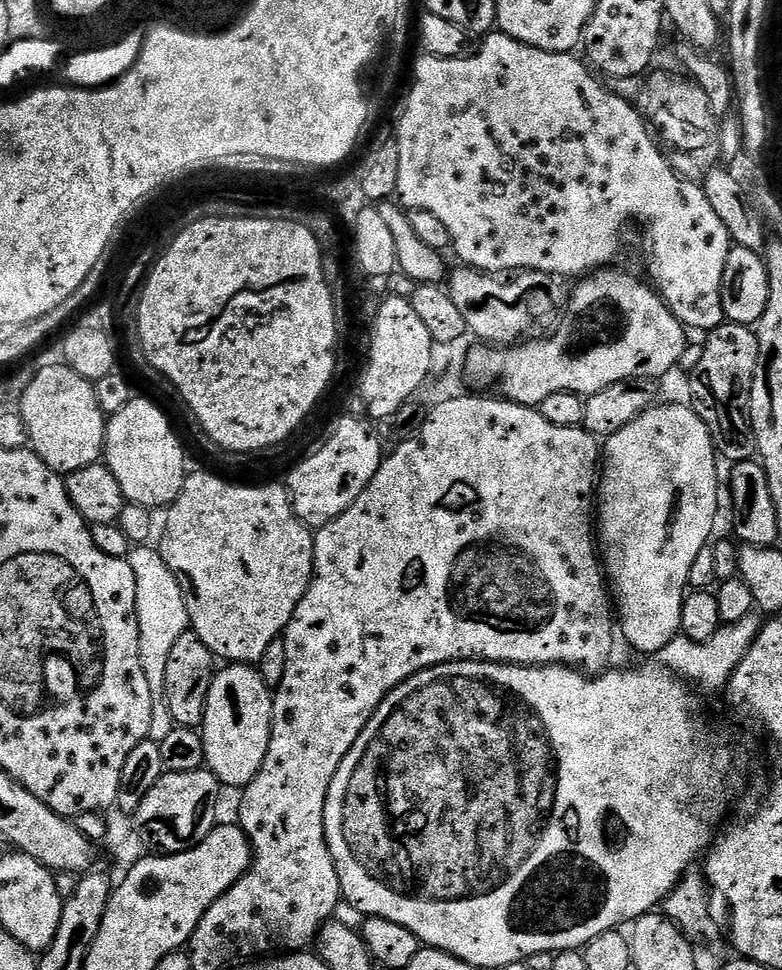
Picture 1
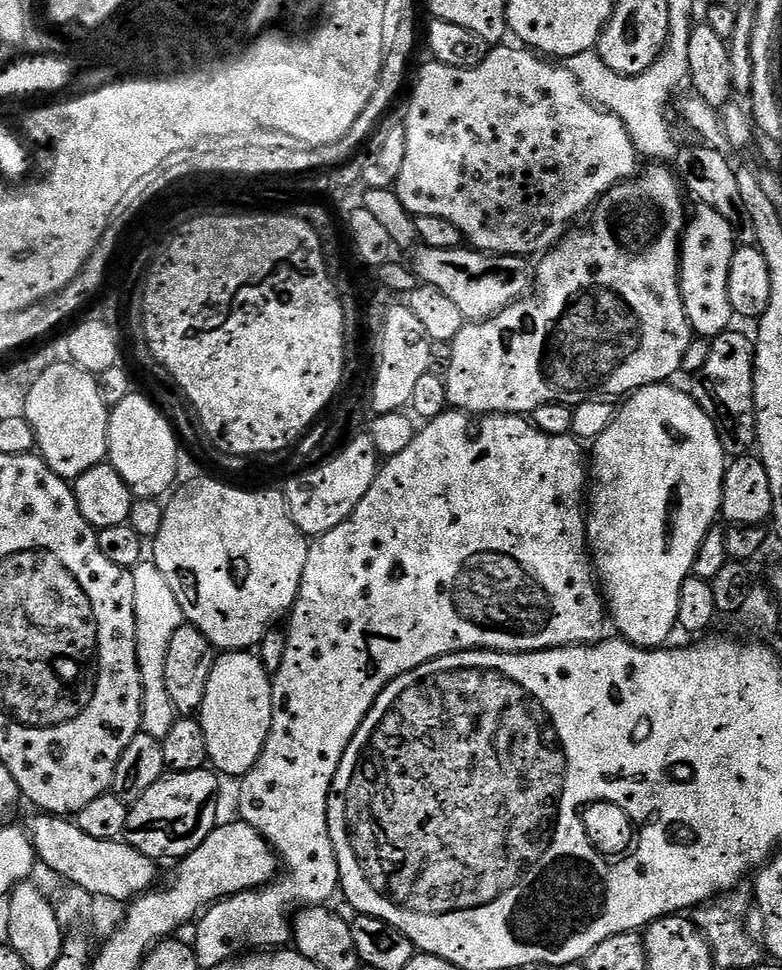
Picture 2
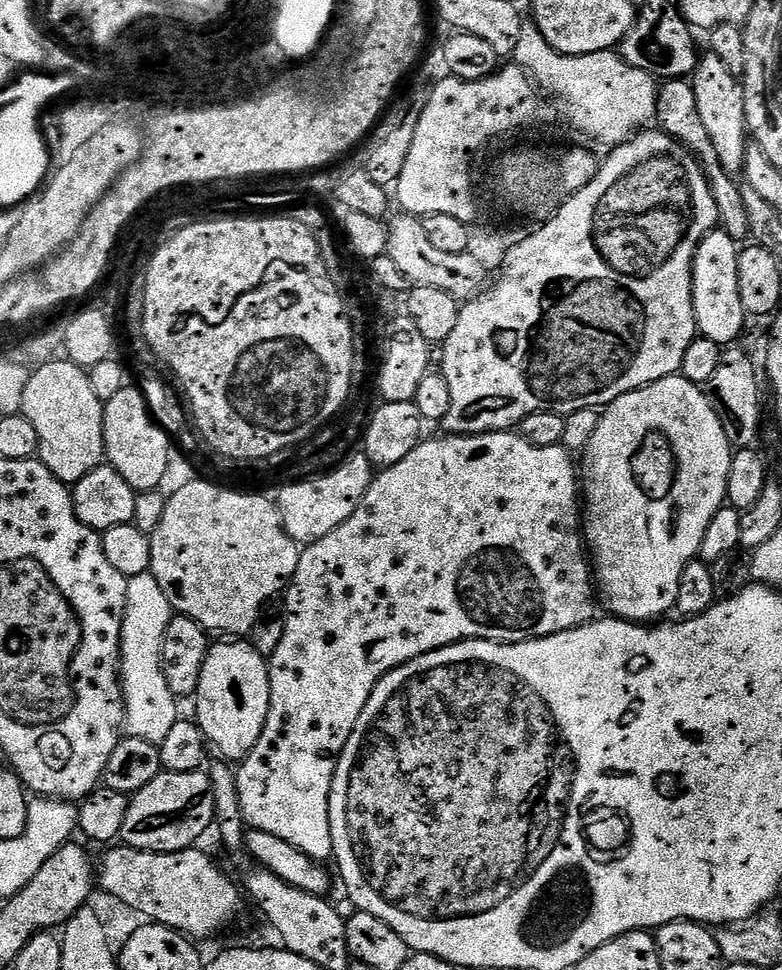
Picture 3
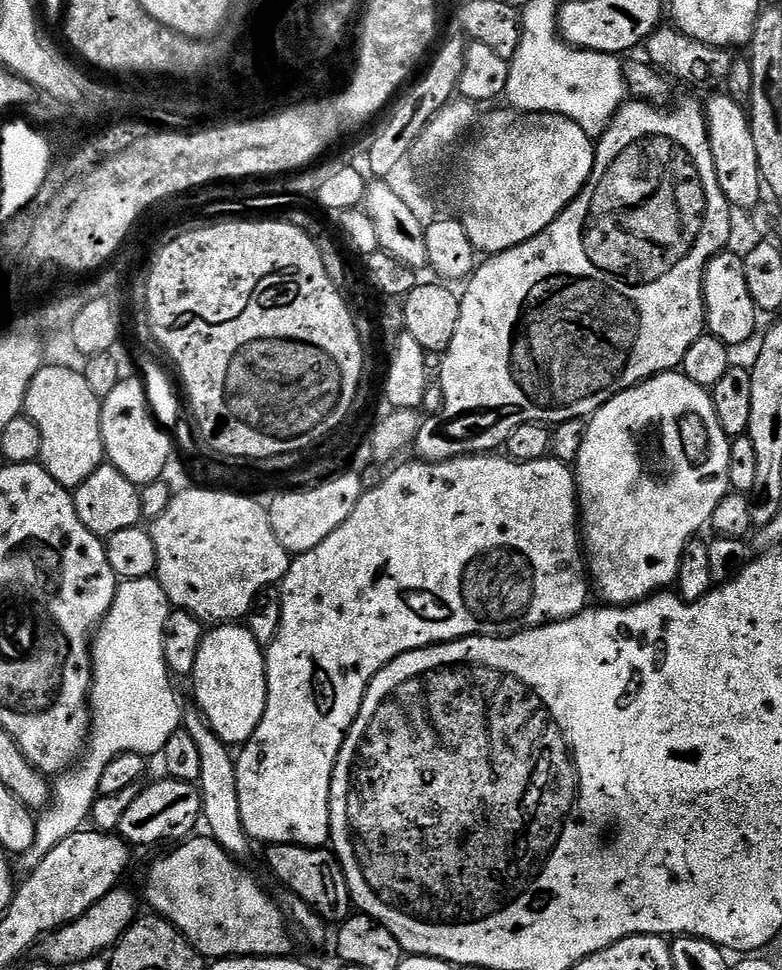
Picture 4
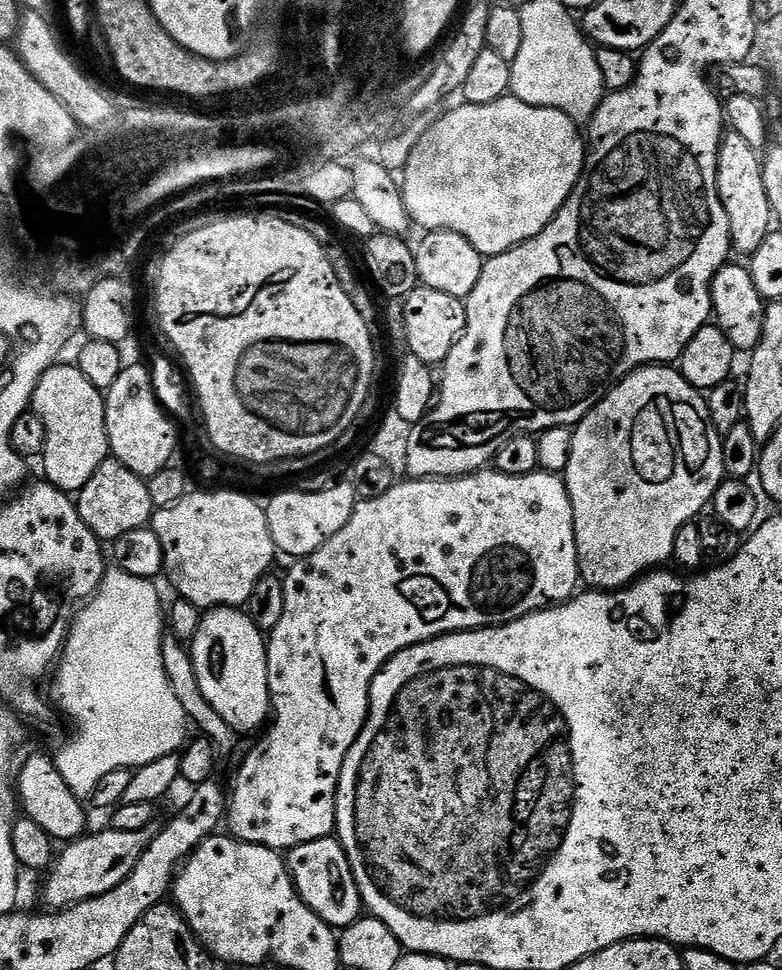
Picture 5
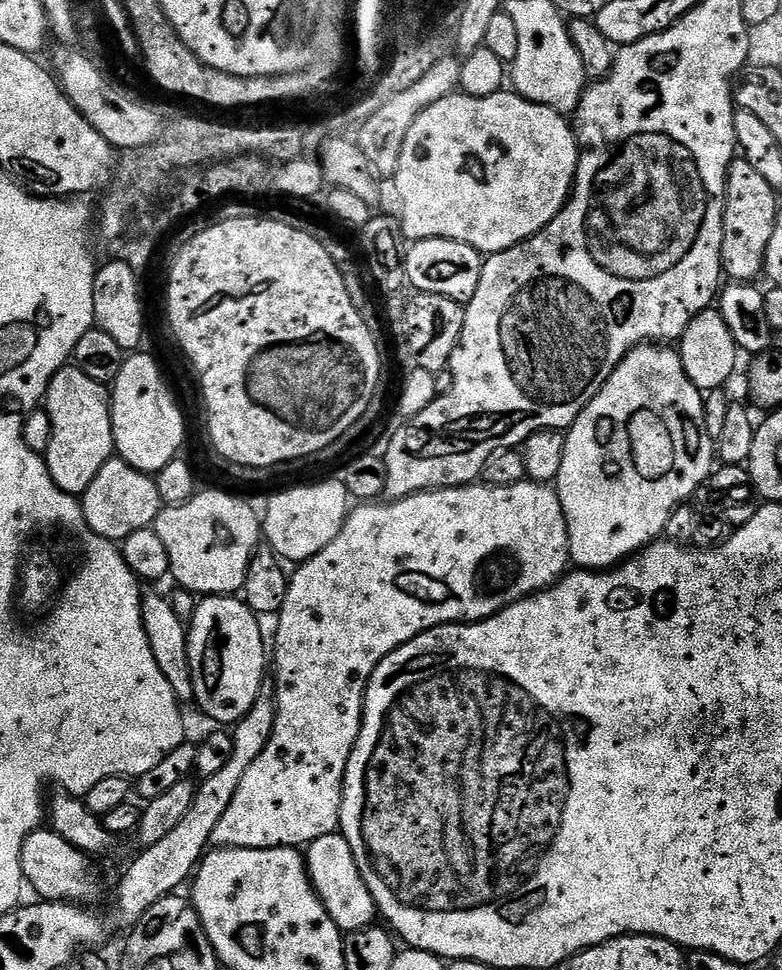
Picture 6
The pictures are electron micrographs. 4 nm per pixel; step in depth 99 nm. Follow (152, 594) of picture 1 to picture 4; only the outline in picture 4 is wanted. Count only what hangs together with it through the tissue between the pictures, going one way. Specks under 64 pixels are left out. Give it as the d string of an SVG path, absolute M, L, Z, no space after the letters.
M147 576L146 578L138 578L137 580L125 580L117 587L116 597L110 606L110 610L106 614L103 624L100 625L93 641L92 641L92 691L90 693L90 711L92 714L92 730L88 737L88 747L82 757L82 766L78 767L78 780L84 784L87 783L91 776L99 775L102 770L106 770L106 766L110 766L110 762L115 756L121 756L127 752L133 752L145 758L152 758L152 755L163 753L166 742L170 742L170 734L174 734L182 726L182 707L176 701L176 692L172 689L174 683L173 677L166 666L166 654L162 648L162 638L166 630L166 618L170 611L168 596L162 590L160 581Z

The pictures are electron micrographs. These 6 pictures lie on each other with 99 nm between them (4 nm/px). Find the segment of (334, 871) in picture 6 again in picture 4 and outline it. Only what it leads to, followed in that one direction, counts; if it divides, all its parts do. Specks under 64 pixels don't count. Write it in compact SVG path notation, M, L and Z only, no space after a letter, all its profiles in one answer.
M274 844L267 852L269 870L292 891L295 899L305 900L325 921L343 922L348 919L354 905L344 867L335 851L327 847L300 848L297 844Z

